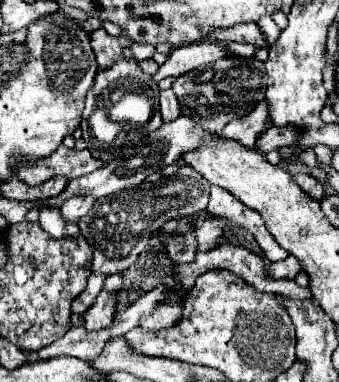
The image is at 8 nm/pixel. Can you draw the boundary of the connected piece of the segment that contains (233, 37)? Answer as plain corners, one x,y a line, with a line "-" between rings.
239,23
239,27
233,27
229,31
215,31
211,33
211,41
219,41
219,43
237,41
237,43
255,43
261,47
269,47
257,23

